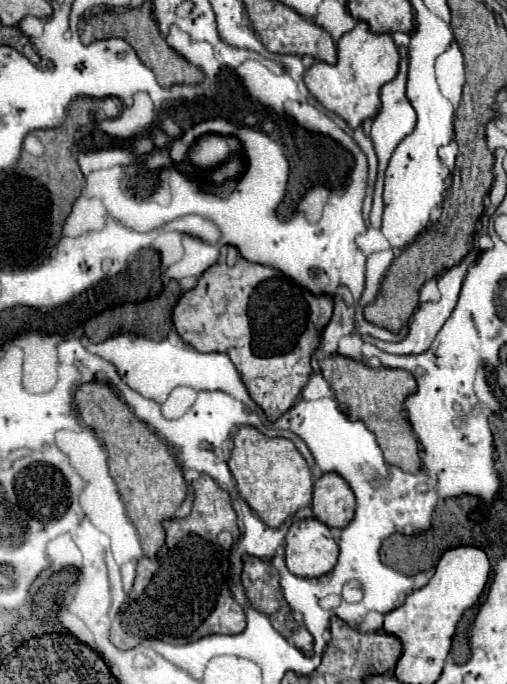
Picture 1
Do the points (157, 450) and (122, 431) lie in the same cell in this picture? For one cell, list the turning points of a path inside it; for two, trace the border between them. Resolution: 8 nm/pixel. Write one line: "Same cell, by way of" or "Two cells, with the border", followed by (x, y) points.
Same cell, by way of (141, 452)

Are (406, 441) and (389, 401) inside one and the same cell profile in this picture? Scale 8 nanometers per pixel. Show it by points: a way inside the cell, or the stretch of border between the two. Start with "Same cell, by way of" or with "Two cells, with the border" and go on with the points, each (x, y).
Same cell, by way of (399, 421)

